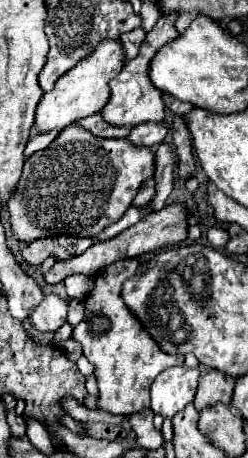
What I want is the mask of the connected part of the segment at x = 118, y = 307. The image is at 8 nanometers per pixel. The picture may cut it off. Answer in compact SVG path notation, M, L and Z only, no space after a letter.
M119 260L103 268L95 278L95 288L87 296L87 318L73 328L73 338L81 342L85 358L95 366L99 386L97 408L123 416L149 408L149 388L157 374L171 366L181 366L185 360L183 356L163 354L159 344L139 326L139 322L135 322L135 318L131 318L123 298L119 298L121 284L131 278L139 266L139 260Z

